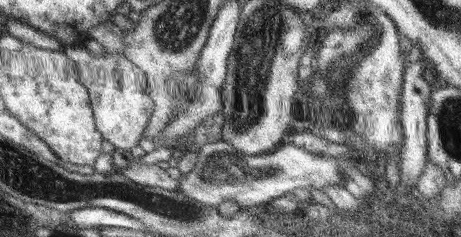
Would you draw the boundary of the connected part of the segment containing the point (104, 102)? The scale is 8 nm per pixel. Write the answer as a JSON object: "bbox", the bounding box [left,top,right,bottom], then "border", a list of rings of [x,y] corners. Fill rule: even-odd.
{"bbox":[62,41,154,151],"border":[[[85,41],[73,46],[65,46],[62,52],[76,63],[78,77],[91,94],[94,119],[103,138],[113,144],[115,149],[131,151],[144,137],[143,131],[154,113],[154,99],[146,89],[146,75],[122,53],[105,52],[102,57],[96,57],[85,46]]]}

